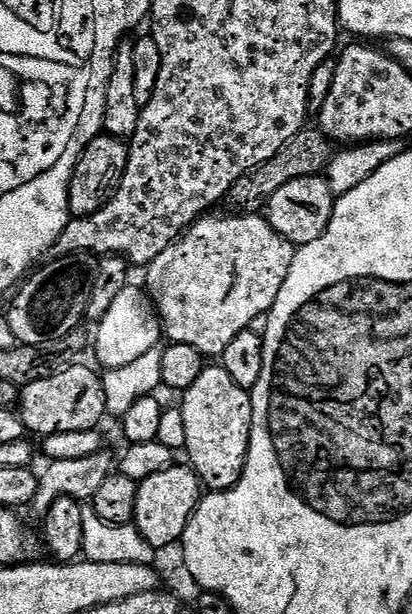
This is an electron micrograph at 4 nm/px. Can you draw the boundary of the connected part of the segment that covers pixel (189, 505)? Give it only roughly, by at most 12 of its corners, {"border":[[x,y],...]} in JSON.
{"border":[[186,463],[141,481],[132,524],[177,546],[204,486]]}

